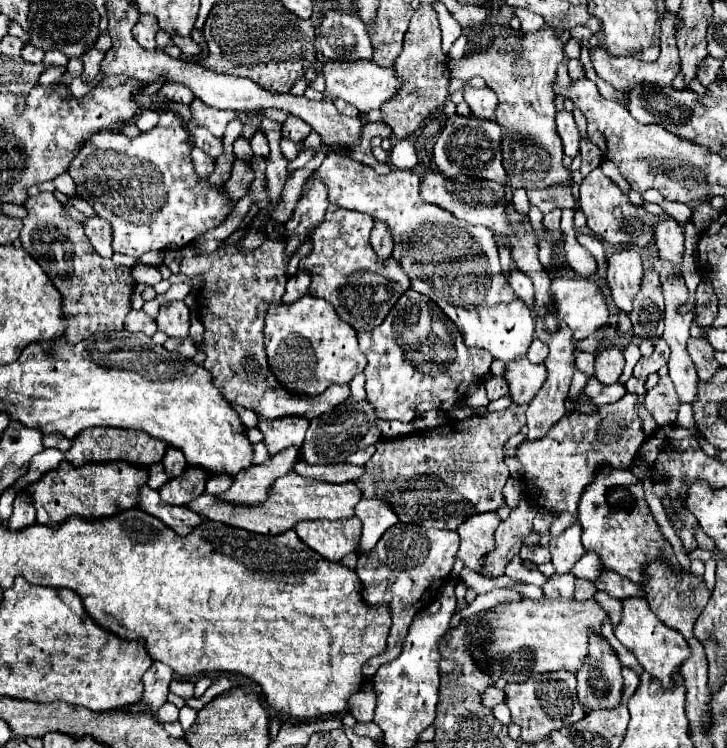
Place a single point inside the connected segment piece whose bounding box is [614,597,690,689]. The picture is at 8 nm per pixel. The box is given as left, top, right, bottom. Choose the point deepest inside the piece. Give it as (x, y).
(661, 651)

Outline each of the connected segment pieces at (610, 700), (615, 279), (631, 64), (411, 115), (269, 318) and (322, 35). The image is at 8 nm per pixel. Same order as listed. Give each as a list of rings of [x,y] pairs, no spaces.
[[[590,635],[590,651],[578,677],[578,701],[584,713],[594,709],[614,709],[622,701],[620,661],[608,643]]]
[[[618,249],[608,257],[608,287],[618,309],[630,313],[632,299],[640,289],[642,259],[638,249]]]
[[[666,11],[664,19],[662,19],[662,31],[660,31],[660,57],[654,63],[646,63],[634,57],[612,57],[608,55],[602,47],[598,47],[590,57],[592,57],[592,65],[598,73],[600,79],[608,81],[614,89],[628,93],[630,87],[634,85],[642,85],[642,83],[654,83],[654,85],[670,85],[672,79],[680,73],[680,57],[678,57],[678,47],[676,47],[676,29],[674,29],[674,19],[676,15]]]
[[[430,3],[420,5],[414,11],[414,17],[410,19],[410,27],[404,37],[404,49],[400,57],[394,61],[394,73],[398,79],[402,79],[402,85],[396,91],[394,99],[382,103],[380,113],[382,113],[382,123],[392,127],[394,137],[406,139],[414,131],[418,131],[420,125],[424,125],[428,115],[444,107],[448,99],[450,73],[446,71],[446,55],[440,49],[440,23]]]
[[[304,295],[294,303],[272,303],[266,313],[264,343],[272,373],[296,395],[318,395],[330,383],[350,383],[366,367],[366,355],[358,349],[356,331],[338,319],[324,299]]]
[[[328,9],[318,27],[318,49],[328,59],[372,59],[366,25],[342,9]]]

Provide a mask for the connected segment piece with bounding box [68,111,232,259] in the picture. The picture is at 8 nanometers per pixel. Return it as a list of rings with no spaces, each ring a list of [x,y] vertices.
[[[164,111],[154,129],[136,137],[126,137],[120,131],[98,131],[90,135],[72,159],[68,173],[76,183],[76,193],[94,207],[98,217],[110,223],[114,253],[130,255],[134,259],[140,259],[148,251],[166,251],[174,249],[174,245],[184,247],[208,229],[218,227],[232,211],[222,187],[210,187],[204,179],[196,177],[190,159],[188,131],[184,121],[172,111]]]

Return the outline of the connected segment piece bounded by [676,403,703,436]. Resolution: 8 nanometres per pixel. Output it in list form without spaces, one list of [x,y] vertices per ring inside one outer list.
[[[680,403],[676,424],[689,429],[693,435],[703,436],[696,427],[692,406],[687,403]]]

